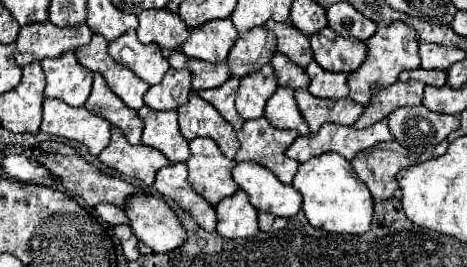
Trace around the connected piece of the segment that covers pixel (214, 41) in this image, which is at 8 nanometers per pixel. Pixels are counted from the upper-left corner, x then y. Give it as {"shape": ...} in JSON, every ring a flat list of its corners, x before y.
{"shape":[[231,18,211,20,195,30,189,30,187,40,179,46,189,58,199,58,205,62,225,62,227,54,237,38]]}

